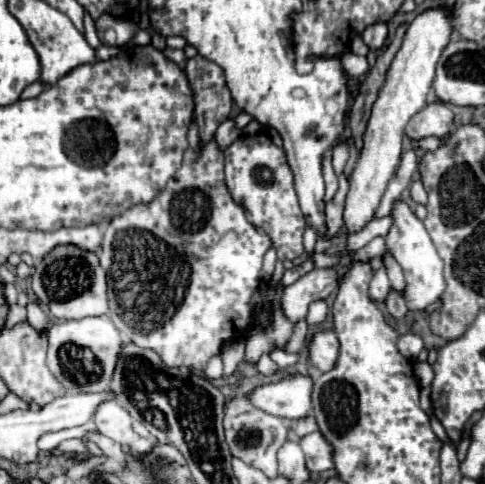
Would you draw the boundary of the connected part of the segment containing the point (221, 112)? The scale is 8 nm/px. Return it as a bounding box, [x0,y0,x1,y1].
[184,56,230,142]

